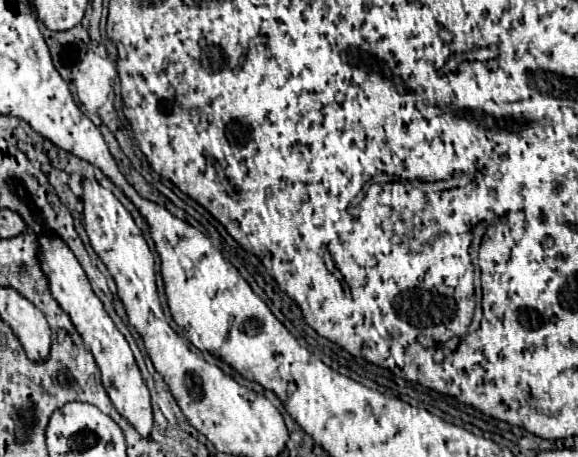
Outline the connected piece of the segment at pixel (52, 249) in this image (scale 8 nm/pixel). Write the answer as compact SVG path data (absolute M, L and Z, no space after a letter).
M42 235L40 237L40 259L42 259L42 271L46 273L50 281L50 291L58 305L70 315L74 327L82 335L84 343L88 343L88 349L92 351L96 365L102 373L102 383L104 389L122 417L126 417L134 429L144 435L144 439L152 439L152 429L154 429L154 417L152 417L152 407L150 407L150 391L146 383L142 381L140 369L134 361L132 349L124 335L118 331L110 315L106 313L102 301L94 295L88 277L84 269L80 267L78 259L74 253L66 247L66 243L54 235Z

